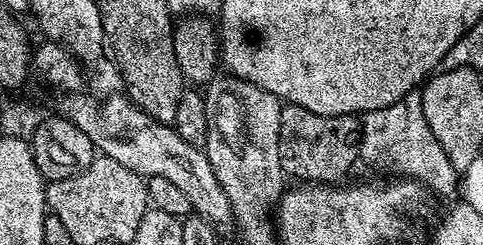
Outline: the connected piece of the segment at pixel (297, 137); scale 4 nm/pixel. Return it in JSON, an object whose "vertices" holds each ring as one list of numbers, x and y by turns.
{"vertices":[[283,105,281,111,280,155,281,167,288,178,300,177,303,183,339,183,342,177,360,160,360,118,350,113,317,115,300,105]]}

